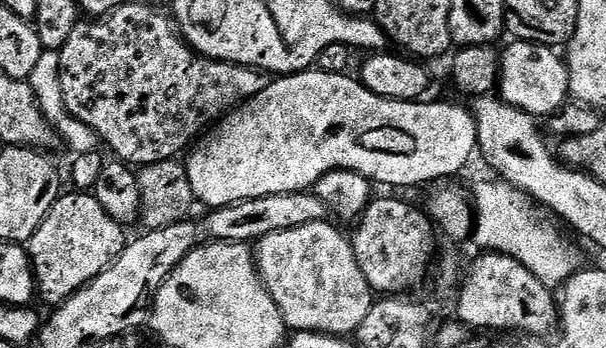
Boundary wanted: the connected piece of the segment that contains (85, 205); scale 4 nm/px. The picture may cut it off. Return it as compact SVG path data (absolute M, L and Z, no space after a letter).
M63 192L48 211L44 223L29 239L28 252L34 268L36 289L50 307L57 307L92 279L96 279L122 254L128 244L127 230L89 192Z

